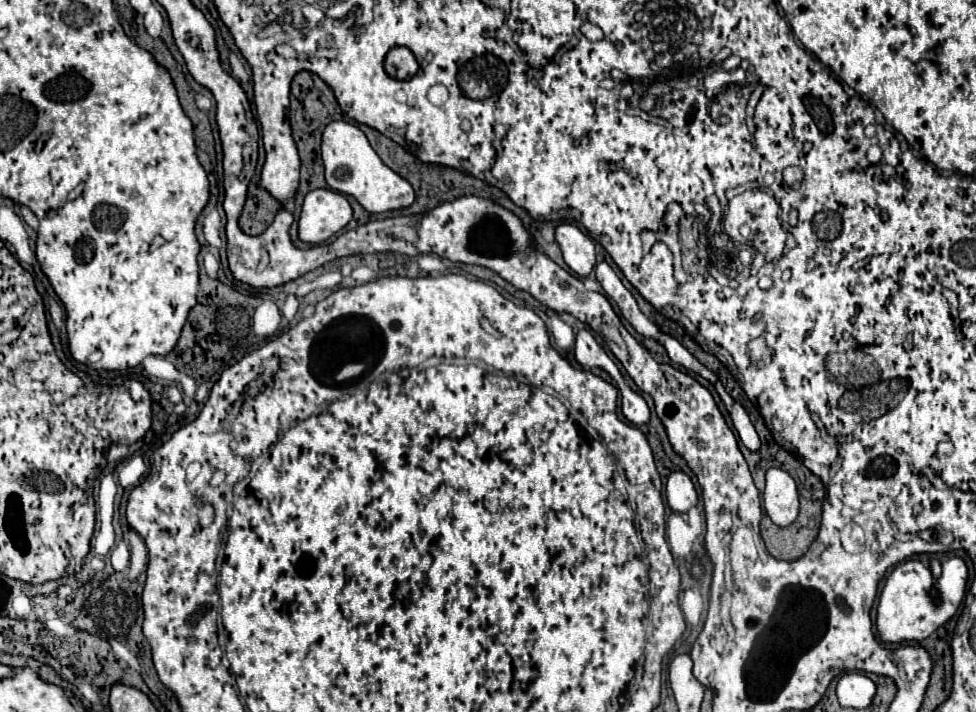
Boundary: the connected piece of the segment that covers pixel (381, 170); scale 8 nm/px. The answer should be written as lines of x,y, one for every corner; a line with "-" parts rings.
331,121
323,131
321,153
325,163
325,179
329,187
335,187
335,191
355,197
369,213
405,209
415,201
413,187
379,159
379,155
373,151
359,127
347,121

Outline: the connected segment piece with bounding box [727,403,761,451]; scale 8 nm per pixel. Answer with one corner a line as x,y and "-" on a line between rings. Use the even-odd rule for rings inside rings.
733,403
729,409
729,415
733,419
733,427
737,429
743,445
749,449
749,451
759,451
761,449
761,441
759,441
759,435
747,415
747,411
739,405
739,403

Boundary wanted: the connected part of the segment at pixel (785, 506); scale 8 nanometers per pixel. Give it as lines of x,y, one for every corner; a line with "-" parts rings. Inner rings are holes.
769,469
762,501
769,519
779,527
789,527
799,515
799,493
793,477
783,469

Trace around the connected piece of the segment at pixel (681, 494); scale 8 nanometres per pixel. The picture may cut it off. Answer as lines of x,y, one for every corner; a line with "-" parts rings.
681,471
669,475
665,491
667,491
667,503
675,513
687,513
691,507
697,505
695,487
691,479

